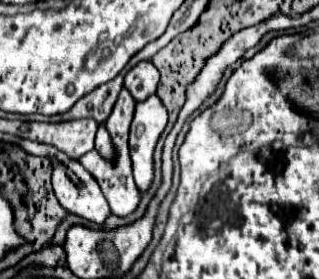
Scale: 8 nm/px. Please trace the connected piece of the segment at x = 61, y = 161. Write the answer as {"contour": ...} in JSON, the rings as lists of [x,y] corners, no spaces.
{"contour":[[[21,145],[27,153],[33,153],[33,155],[41,155],[41,157],[49,157],[51,155],[51,161],[53,161],[53,189],[55,189],[55,197],[59,199],[61,207],[71,213],[71,215],[77,215],[77,217],[83,217],[95,225],[103,225],[105,219],[109,217],[109,203],[107,199],[103,197],[97,181],[93,181],[93,175],[77,161],[77,159],[71,159],[67,157],[65,153],[57,151],[57,149],[45,149],[43,145]]]}

